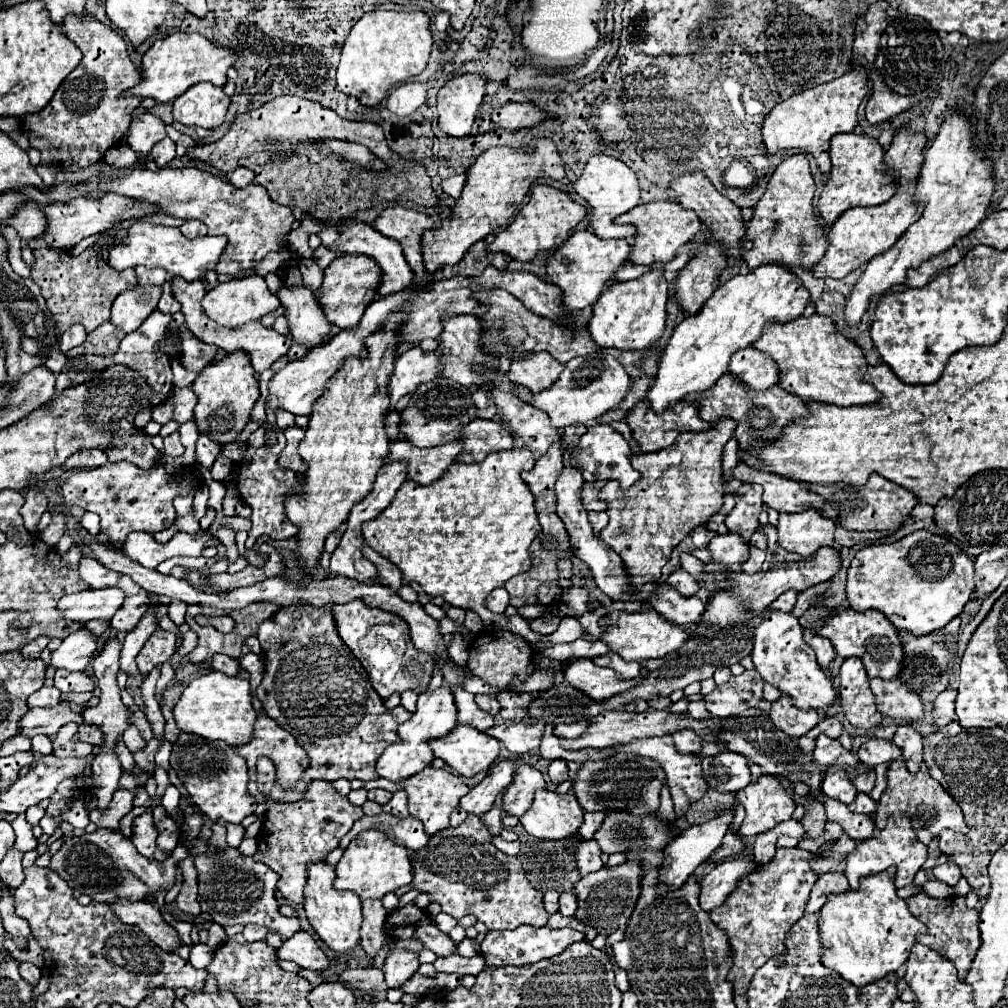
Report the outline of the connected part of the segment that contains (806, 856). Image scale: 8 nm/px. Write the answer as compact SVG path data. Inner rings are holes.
M799 847L777 849L777 855L769 863L759 865L753 873L745 875L727 901L711 911L713 923L727 931L729 943L735 951L735 963L727 975L735 995L743 995L747 991L749 981L761 965L771 957L785 953L785 937L793 923L805 913L809 893L819 877L809 865L813 857L817 855Z

